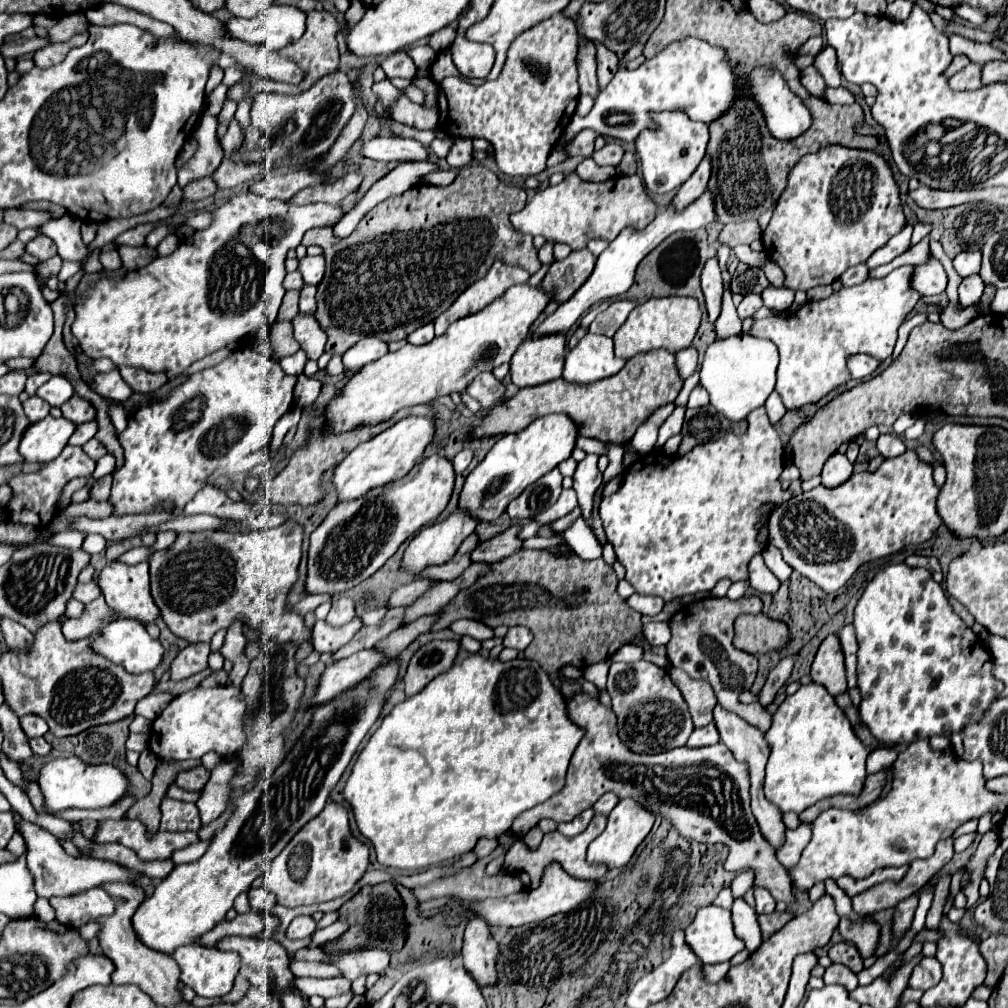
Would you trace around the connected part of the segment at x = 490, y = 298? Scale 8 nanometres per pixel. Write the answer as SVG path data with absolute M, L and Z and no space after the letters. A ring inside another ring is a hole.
M496 260L482 280L474 282L466 292L462 292L458 296L458 300L452 304L452 308L448 308L448 312L442 312L434 320L436 336L444 334L446 328L454 320L480 312L482 308L492 304L496 298L500 298L502 292L506 292L508 288L512 288L516 284L528 282L528 278L530 278L530 274L526 270L522 270L518 266L506 266L500 260Z

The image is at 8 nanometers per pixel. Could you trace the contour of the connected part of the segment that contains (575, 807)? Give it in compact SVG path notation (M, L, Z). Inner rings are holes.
M580 692L568 700L568 716L572 722L586 728L580 740L566 776L566 786L536 808L520 814L512 832L524 836L530 828L538 824L540 818L552 818L554 822L568 822L582 810L592 808L592 804L606 792L614 792L620 800L634 798L648 812L662 816L674 826L674 830L690 840L706 844L728 844L730 854L726 860L726 870L756 870L756 886L766 886L778 902L786 902L788 908L794 906L796 894L792 890L792 880L788 870L776 860L774 850L762 838L756 818L750 810L748 796L748 772L742 762L726 758L726 746L714 744L704 748L674 748L662 754L634 754L624 748L616 732L616 716L612 710L604 708L596 698ZM710 766L722 770L722 774L710 774Z

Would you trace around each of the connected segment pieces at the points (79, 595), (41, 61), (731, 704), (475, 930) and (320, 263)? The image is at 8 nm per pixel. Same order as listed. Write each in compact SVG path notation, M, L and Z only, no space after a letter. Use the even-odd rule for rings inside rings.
M94 580L88 582L88 584L78 584L76 590L74 590L74 598L80 600L80 602L84 602L84 604L96 600L96 596L100 596L100 594L102 594L102 592L100 592L100 586L98 586L98 582L94 582Z
M78 34L66 42L58 42L58 44L50 44L48 48L42 48L34 54L34 64L40 66L40 68L48 68L48 66L54 66L58 62L64 60L66 52L72 50L74 46L82 46L84 42L88 40L88 34Z
M726 596L724 598L702 598L692 604L682 606L670 618L672 640L668 642L668 660L674 668L684 670L694 680L708 680L710 686L714 688L714 694L722 708L738 714L748 724L752 724L764 732L770 726L770 718L772 718L766 712L766 708L760 708L758 704L742 704L738 700L740 692L749 689L754 683L758 660L756 660L756 656L752 656L748 652L740 652L732 644L734 620L740 614L760 614L760 612L762 612L760 596L742 596L738 600L730 600Z
M472 918L464 932L464 968L474 976L480 986L496 982L496 954L498 944L490 934L488 924L480 918Z
M304 256L298 258L298 272L302 274L304 282L318 284L324 274L324 258L322 256Z

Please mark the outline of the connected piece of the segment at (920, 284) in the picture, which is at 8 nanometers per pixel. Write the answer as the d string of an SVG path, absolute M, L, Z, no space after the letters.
M930 260L928 264L916 266L912 276L912 288L920 292L920 296L942 294L948 286L948 276L938 260Z

